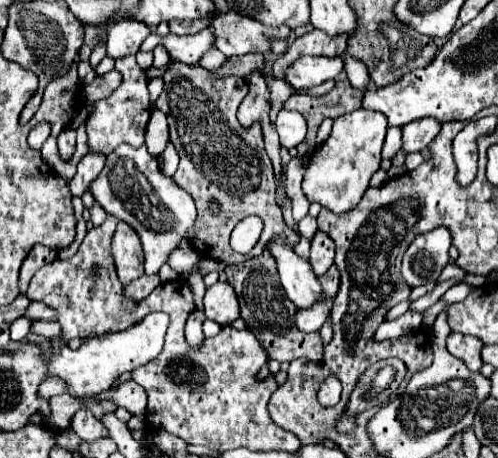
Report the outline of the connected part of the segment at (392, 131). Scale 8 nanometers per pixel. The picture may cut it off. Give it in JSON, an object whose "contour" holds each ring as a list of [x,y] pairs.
{"contour":[[[388,128],[382,158],[392,158],[400,148],[402,148],[402,132],[400,132],[400,128]]]}

